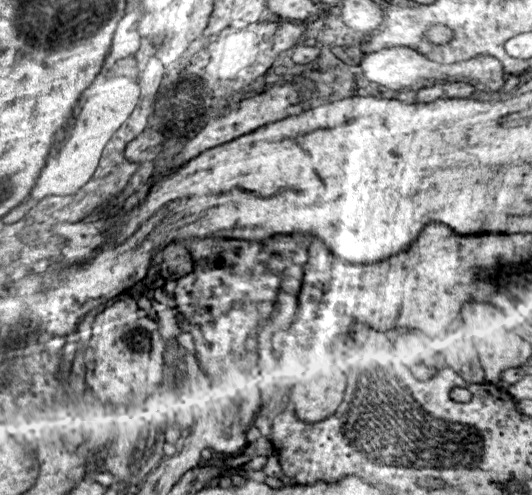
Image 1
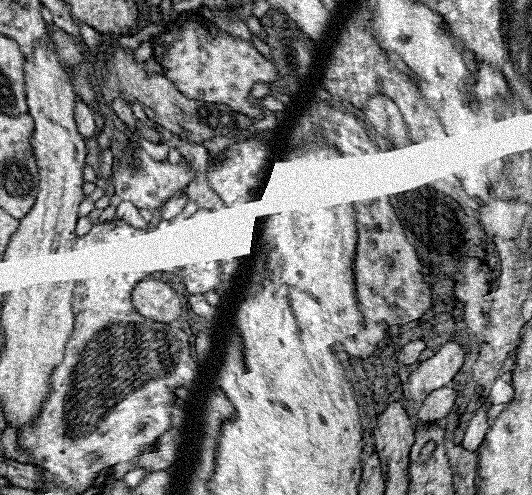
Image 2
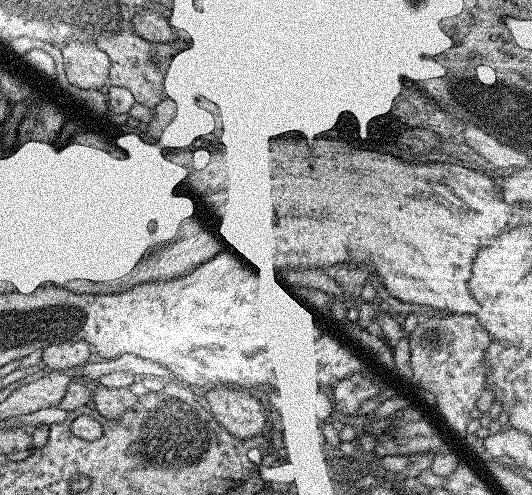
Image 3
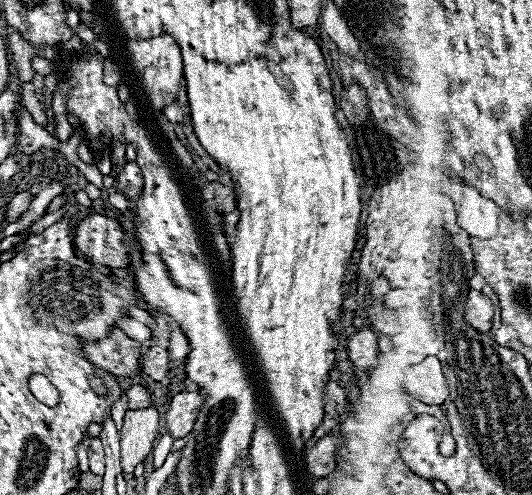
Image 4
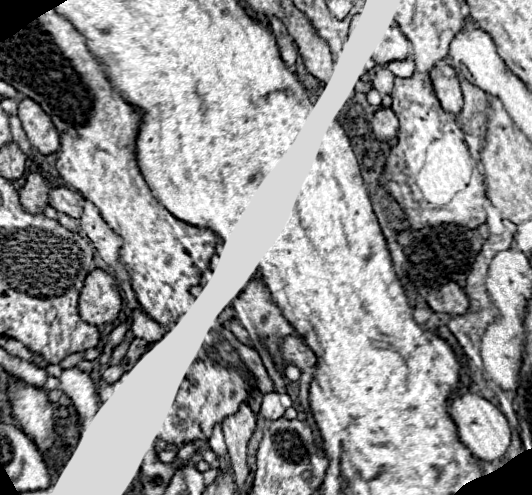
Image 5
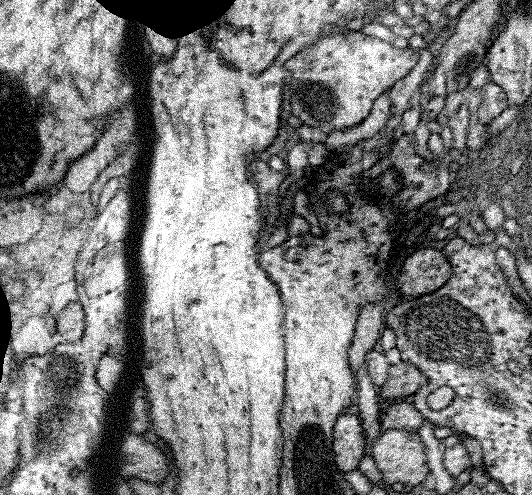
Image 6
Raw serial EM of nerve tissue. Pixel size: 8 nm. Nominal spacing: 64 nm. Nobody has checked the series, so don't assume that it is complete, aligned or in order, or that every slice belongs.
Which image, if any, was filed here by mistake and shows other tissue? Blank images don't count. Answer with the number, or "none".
none

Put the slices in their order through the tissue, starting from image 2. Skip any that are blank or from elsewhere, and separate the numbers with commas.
2, 1, 5, 6, 3, 4

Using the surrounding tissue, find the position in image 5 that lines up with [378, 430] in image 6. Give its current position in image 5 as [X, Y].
[20, 147]

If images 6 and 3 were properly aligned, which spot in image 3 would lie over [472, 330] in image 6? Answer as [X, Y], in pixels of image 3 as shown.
[179, 455]

